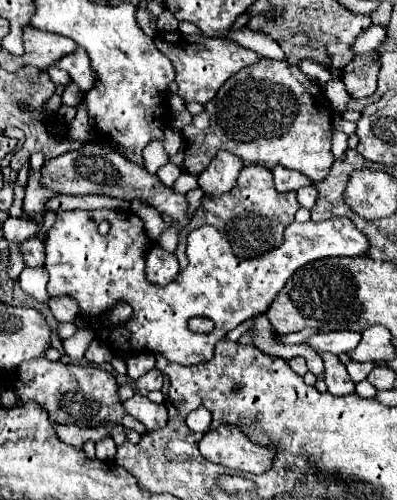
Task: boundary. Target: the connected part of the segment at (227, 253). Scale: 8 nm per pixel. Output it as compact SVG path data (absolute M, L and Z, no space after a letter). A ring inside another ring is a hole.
M70 210L70 212L58 212L56 222L48 232L46 244L46 264L44 268L50 274L48 282L48 294L50 296L62 296L68 294L78 300L80 304L80 314L86 318L92 316L104 316L112 304L124 300L134 308L134 314L126 324L118 326L108 326L106 328L106 338L104 342L110 344L110 348L118 352L160 352L166 360L182 364L182 366L196 366L202 362L208 362L214 358L214 346L220 338L226 336L226 332L234 330L240 322L262 314L268 310L272 300L278 296L278 292L284 288L284 282L304 264L320 260L320 258L332 258L332 256L364 256L366 250L370 248L368 238L362 236L362 232L354 226L354 222L346 216L334 216L322 222L292 222L284 230L284 242L276 250L258 256L254 260L244 260L238 258L228 240L214 228L214 226L200 226L198 230L192 230L188 234L188 244L186 244L186 256L188 256L188 266L178 272L176 280L172 280L168 286L156 286L146 280L144 274L144 258L146 252L152 246L152 240L146 236L142 220L134 212L116 212L116 210ZM108 222L110 230L106 236L98 234L98 224ZM192 316L206 316L214 322L214 330L200 334L192 332L188 328L188 320Z

